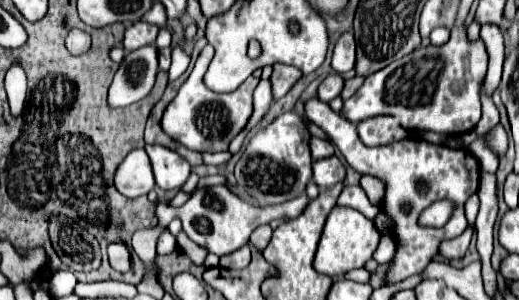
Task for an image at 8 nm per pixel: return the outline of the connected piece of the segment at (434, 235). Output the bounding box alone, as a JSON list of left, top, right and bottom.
[306,99,478,283]

